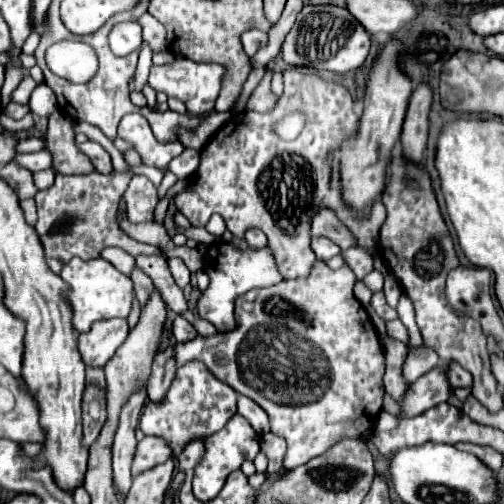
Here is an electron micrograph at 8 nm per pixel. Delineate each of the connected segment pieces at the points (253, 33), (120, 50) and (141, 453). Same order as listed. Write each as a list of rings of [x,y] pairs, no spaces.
[[[250,30],[242,34],[242,48],[248,56],[254,56],[254,52],[258,52],[264,44],[266,44],[266,32],[262,30]]]
[[[138,22],[116,24],[112,28],[112,32],[108,34],[108,44],[110,44],[110,50],[116,56],[126,56],[126,54],[138,50],[140,44],[142,44],[142,28],[140,28],[140,24]]]
[[[146,436],[142,442],[138,442],[136,456],[132,462],[132,474],[136,476],[148,468],[154,468],[154,466],[166,462],[168,458],[172,458],[170,446],[166,446],[166,442],[162,442],[162,438]]]

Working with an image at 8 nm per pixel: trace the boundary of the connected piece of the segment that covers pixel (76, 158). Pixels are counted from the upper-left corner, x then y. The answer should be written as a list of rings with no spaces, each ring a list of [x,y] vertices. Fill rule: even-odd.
[[[54,112],[48,124],[46,140],[48,150],[54,156],[54,170],[62,174],[90,174],[94,172],[92,162],[76,148],[72,120],[62,112]]]

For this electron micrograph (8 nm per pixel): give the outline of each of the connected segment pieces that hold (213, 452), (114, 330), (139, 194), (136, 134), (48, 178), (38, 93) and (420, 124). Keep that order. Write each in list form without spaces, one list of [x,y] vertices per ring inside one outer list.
[[[234,414],[230,422],[220,432],[208,436],[204,444],[206,444],[206,454],[194,470],[192,486],[194,486],[194,494],[198,500],[212,500],[222,490],[224,480],[228,478],[230,472],[238,470],[244,460],[252,462],[256,458],[260,450],[260,438],[258,438],[258,432],[252,430],[250,422],[246,422],[246,418],[242,418],[240,414]]]
[[[100,320],[100,322],[96,322],[90,332],[80,334],[80,354],[82,354],[84,364],[92,366],[92,368],[102,368],[114,356],[118,346],[126,340],[126,336],[128,336],[126,320]]]
[[[146,176],[132,178],[128,190],[124,192],[124,200],[130,222],[148,222],[154,218],[158,196],[156,196],[156,186]]]
[[[126,114],[118,126],[118,136],[134,146],[142,158],[142,164],[154,166],[162,172],[168,172],[170,160],[174,156],[180,156],[184,150],[180,142],[158,142],[148,126],[148,120],[142,114]]]
[[[42,170],[34,174],[34,184],[38,190],[46,190],[54,184],[54,170]]]
[[[46,84],[36,86],[32,96],[30,96],[28,108],[36,116],[50,116],[56,110],[56,96],[54,96],[54,92]]]
[[[416,86],[410,98],[410,106],[402,128],[402,150],[406,152],[406,158],[418,164],[422,162],[422,150],[428,138],[430,106],[432,106],[430,86]]]

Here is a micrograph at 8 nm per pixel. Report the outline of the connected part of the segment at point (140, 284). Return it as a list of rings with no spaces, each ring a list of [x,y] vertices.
[[[134,266],[134,270],[130,272],[130,278],[132,278],[132,282],[134,282],[136,298],[138,298],[140,306],[144,306],[144,304],[148,302],[150,294],[152,294],[152,288],[154,288],[154,284],[152,284],[152,280],[148,278],[148,274],[144,274],[144,272],[142,272],[138,266]]]

